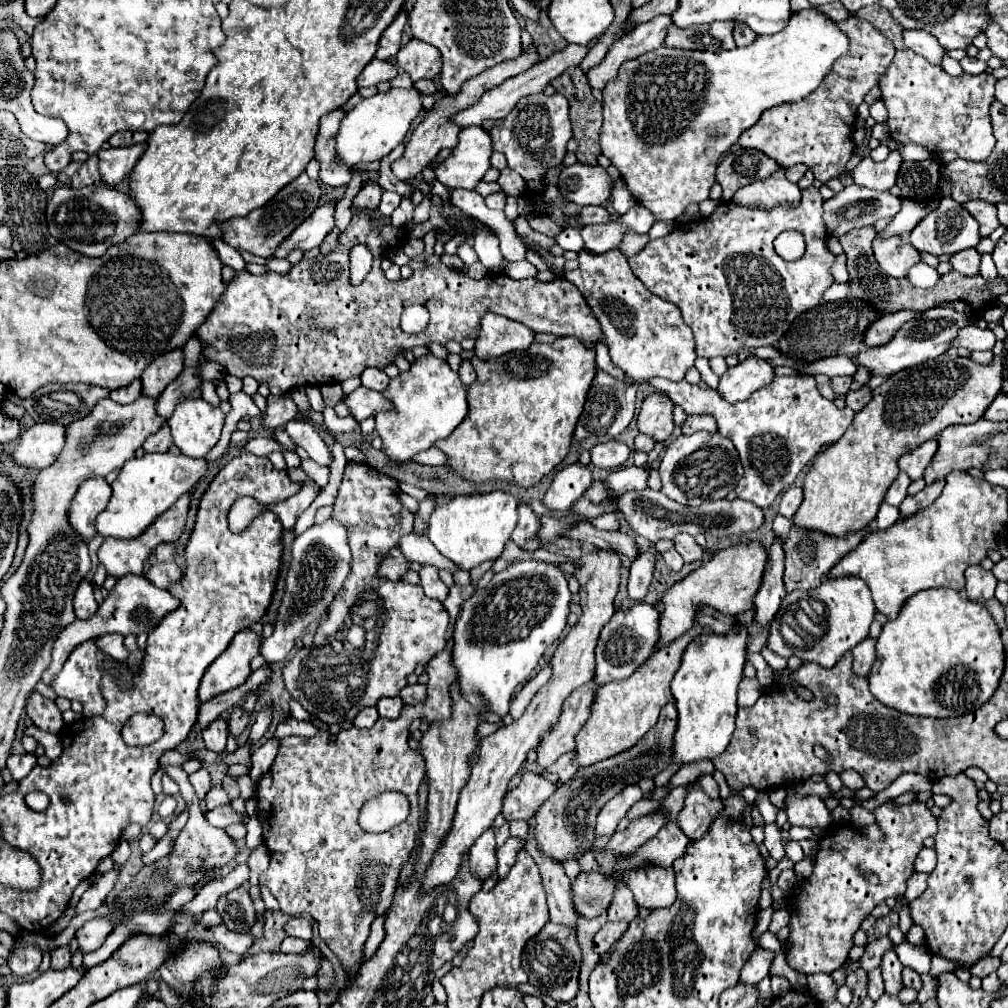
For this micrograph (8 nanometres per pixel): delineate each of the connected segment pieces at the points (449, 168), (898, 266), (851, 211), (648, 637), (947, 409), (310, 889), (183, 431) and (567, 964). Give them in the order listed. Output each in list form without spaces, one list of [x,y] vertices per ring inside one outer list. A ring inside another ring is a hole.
[[[470,126],[460,132],[458,146],[452,154],[436,168],[436,178],[446,188],[468,188],[472,190],[486,170],[490,168],[492,138],[482,126]]]
[[[876,236],[872,240],[872,250],[880,268],[888,276],[896,278],[906,276],[908,268],[920,260],[918,250],[902,236],[890,236],[890,238]]]
[[[852,184],[852,186],[846,186],[842,192],[834,194],[830,200],[824,200],[822,206],[824,206],[822,218],[824,218],[826,232],[830,236],[842,236],[854,228],[870,226],[876,220],[894,218],[900,212],[900,198],[892,196],[890,192],[876,192],[876,190],[868,190],[868,188]]]
[[[644,602],[630,606],[628,610],[618,610],[612,620],[602,628],[596,646],[596,680],[598,684],[608,684],[622,680],[634,672],[642,662],[646,662],[656,650],[658,642],[658,616],[660,612]]]
[[[946,352],[936,360],[928,360],[920,366],[892,374],[882,386],[872,390],[872,400],[854,414],[854,420],[844,436],[814,458],[804,478],[804,502],[794,516],[794,524],[818,528],[834,536],[844,536],[846,532],[854,532],[870,524],[878,514],[886,488],[890,488],[900,472],[898,456],[912,452],[918,444],[938,436],[938,432],[942,432],[946,426],[972,424],[974,420],[980,420],[986,406],[990,406],[990,402],[998,396],[1000,388],[1002,360],[998,356],[994,356],[990,364],[964,364],[964,358],[956,356],[950,360],[950,354]]]
[[[448,638],[448,648],[446,648],[444,652],[440,652],[434,660],[430,660],[430,662],[426,664],[426,670],[428,670],[428,676],[430,676],[430,680],[428,680],[428,698],[426,698],[422,704],[404,706],[404,710],[400,712],[398,718],[394,718],[394,720],[390,720],[390,718],[380,718],[372,728],[364,728],[364,730],[352,726],[352,728],[346,728],[346,730],[338,730],[336,736],[332,736],[328,730],[322,730],[322,732],[318,732],[316,736],[312,736],[312,738],[302,738],[302,736],[288,736],[288,738],[282,738],[280,750],[278,750],[278,756],[274,758],[272,768],[260,778],[260,782],[258,782],[258,786],[256,786],[256,794],[258,794],[258,796],[256,796],[256,800],[258,800],[258,820],[262,822],[262,828],[264,828],[264,844],[266,844],[268,850],[270,850],[270,866],[268,866],[268,870],[260,876],[260,886],[266,886],[266,888],[274,894],[274,898],[280,902],[280,910],[282,910],[284,914],[298,916],[298,914],[304,914],[304,912],[306,912],[308,916],[312,916],[312,918],[318,922],[318,932],[320,932],[322,940],[330,946],[330,950],[338,956],[338,960],[340,960],[340,964],[342,964],[342,968],[344,968],[344,972],[346,972],[346,980],[348,980],[348,982],[352,982],[352,980],[358,976],[358,968],[360,968],[362,962],[364,962],[364,944],[366,944],[366,940],[368,940],[368,936],[370,936],[370,924],[374,922],[376,916],[384,914],[384,912],[392,906],[392,896],[394,896],[394,892],[396,892],[396,880],[398,880],[400,868],[408,862],[408,854],[410,854],[410,850],[414,848],[414,836],[416,836],[416,832],[418,832],[418,814],[420,814],[420,812],[418,812],[416,790],[418,790],[418,786],[420,786],[420,782],[422,782],[422,778],[424,778],[424,770],[426,770],[426,768],[424,768],[424,758],[422,758],[420,754],[416,754],[414,750],[410,750],[410,746],[408,746],[408,726],[410,726],[412,720],[418,718],[418,716],[428,718],[428,724],[432,724],[432,722],[446,720],[446,718],[450,718],[450,714],[452,714],[450,684],[454,682],[454,668],[450,668],[450,638]],[[384,790],[396,790],[396,792],[406,794],[408,800],[410,800],[410,816],[408,816],[402,824],[398,824],[398,826],[394,826],[394,828],[390,828],[390,830],[386,830],[386,832],[382,832],[382,834],[368,834],[368,832],[362,832],[362,828],[358,828],[358,812],[360,812],[360,808],[366,804],[366,800],[370,800],[370,796],[376,796],[378,792],[384,792]]]
[[[206,400],[182,402],[168,418],[172,440],[184,456],[204,458],[220,438],[224,412]]]
[[[548,922],[532,940],[526,944],[522,954],[522,966],[528,974],[528,982],[536,986],[542,994],[554,998],[556,1002],[570,1002],[578,992],[578,972],[580,972],[580,946],[576,932],[564,928],[562,924]]]

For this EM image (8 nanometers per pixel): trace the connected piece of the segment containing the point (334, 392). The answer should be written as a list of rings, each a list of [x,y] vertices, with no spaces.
[[[334,382],[332,384],[328,384],[328,386],[324,386],[324,390],[320,392],[324,399],[326,406],[334,407],[336,402],[344,396],[344,392],[342,392],[342,386],[338,384],[338,382]]]

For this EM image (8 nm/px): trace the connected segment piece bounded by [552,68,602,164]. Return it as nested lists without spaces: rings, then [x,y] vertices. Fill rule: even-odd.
[[[568,68],[562,76],[552,80],[552,86],[570,102],[570,120],[574,138],[578,140],[578,162],[596,164],[600,154],[602,102],[594,98],[592,88],[586,84],[586,76],[580,68]]]

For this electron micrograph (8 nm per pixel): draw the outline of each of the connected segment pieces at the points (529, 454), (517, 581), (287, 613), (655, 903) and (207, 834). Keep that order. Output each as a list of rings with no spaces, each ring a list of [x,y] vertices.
[[[564,336],[556,338],[552,344],[534,342],[528,350],[514,350],[490,360],[474,358],[472,366],[478,378],[468,388],[468,414],[452,436],[440,440],[436,448],[446,452],[452,470],[470,482],[480,484],[486,480],[508,480],[526,488],[538,484],[564,460],[570,450],[574,426],[582,414],[586,394],[596,376],[594,348],[574,336]]]
[[[522,560],[514,562],[506,570],[494,574],[492,582],[482,588],[474,590],[474,594],[462,604],[462,610],[452,628],[452,666],[456,669],[457,679],[463,691],[464,698],[476,706],[496,712],[498,716],[506,716],[512,694],[538,666],[538,660],[546,652],[550,644],[554,644],[564,626],[568,616],[570,604],[570,590],[562,570],[554,564],[540,562],[540,560]]]
[[[328,518],[322,524],[314,524],[304,530],[292,544],[292,560],[286,572],[286,592],[278,608],[278,622],[274,626],[274,634],[262,640],[260,654],[270,662],[282,662],[290,654],[296,644],[296,638],[304,634],[304,630],[314,622],[326,616],[328,606],[332,604],[336,592],[342,588],[348,572],[350,572],[350,548],[348,548],[348,532],[346,528]]]
[[[634,868],[628,876],[628,888],[642,908],[672,906],[676,900],[674,868]]]
[[[166,766],[166,774],[180,786],[180,796],[184,798],[186,806],[188,806],[188,822],[186,826],[182,828],[182,832],[178,834],[176,838],[176,844],[174,844],[174,852],[170,856],[164,856],[160,858],[158,862],[154,862],[152,866],[144,866],[138,876],[134,878],[134,882],[130,884],[130,888],[126,888],[122,892],[122,896],[116,900],[118,904],[122,904],[122,910],[124,910],[124,916],[118,920],[114,914],[108,914],[110,920],[114,920],[116,924],[118,922],[124,922],[128,920],[130,916],[138,914],[138,912],[146,912],[146,908],[150,906],[160,906],[162,902],[166,902],[166,898],[178,890],[180,886],[188,886],[190,882],[198,880],[200,874],[204,870],[210,870],[214,866],[228,866],[230,862],[236,860],[238,856],[238,846],[236,842],[226,834],[226,830],[222,828],[214,828],[210,826],[204,816],[202,816],[202,810],[200,810],[200,800],[192,788],[192,784],[188,782],[188,774],[184,772],[182,766]]]

